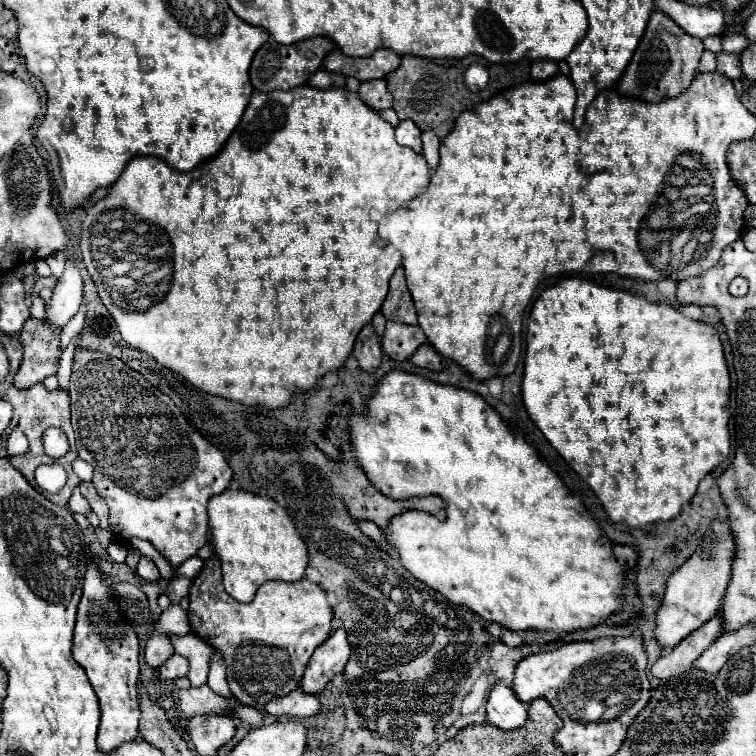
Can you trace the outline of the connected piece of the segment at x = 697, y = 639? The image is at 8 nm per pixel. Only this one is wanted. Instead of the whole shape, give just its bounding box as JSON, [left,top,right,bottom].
[651,615,725,679]

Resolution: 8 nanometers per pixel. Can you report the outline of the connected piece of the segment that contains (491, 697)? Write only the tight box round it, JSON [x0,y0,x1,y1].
[487,681,527,729]

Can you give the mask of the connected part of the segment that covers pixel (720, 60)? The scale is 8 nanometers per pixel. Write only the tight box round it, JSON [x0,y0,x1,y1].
[717,53,743,81]

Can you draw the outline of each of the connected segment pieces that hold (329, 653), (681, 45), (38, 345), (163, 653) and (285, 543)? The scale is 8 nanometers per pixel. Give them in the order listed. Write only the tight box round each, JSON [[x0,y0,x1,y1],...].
[[301,629,349,693],[615,9,703,103],[13,319,59,389],[145,635,173,669],[209,491,307,603]]

